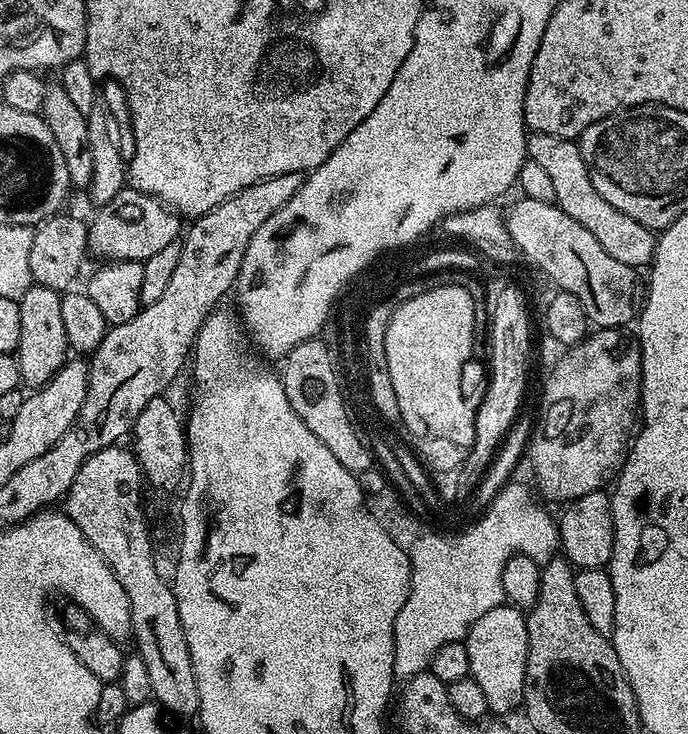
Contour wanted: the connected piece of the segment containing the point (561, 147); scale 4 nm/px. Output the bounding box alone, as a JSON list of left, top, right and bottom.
[528,132,658,270]

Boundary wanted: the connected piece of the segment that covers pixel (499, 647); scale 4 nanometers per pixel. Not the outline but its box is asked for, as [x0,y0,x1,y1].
[466,606,528,716]

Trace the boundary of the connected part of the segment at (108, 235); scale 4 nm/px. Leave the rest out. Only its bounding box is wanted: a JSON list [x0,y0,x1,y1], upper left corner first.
[88,186,181,262]

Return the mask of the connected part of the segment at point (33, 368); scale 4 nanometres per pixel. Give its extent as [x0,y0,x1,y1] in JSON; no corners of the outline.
[15,284,70,390]

